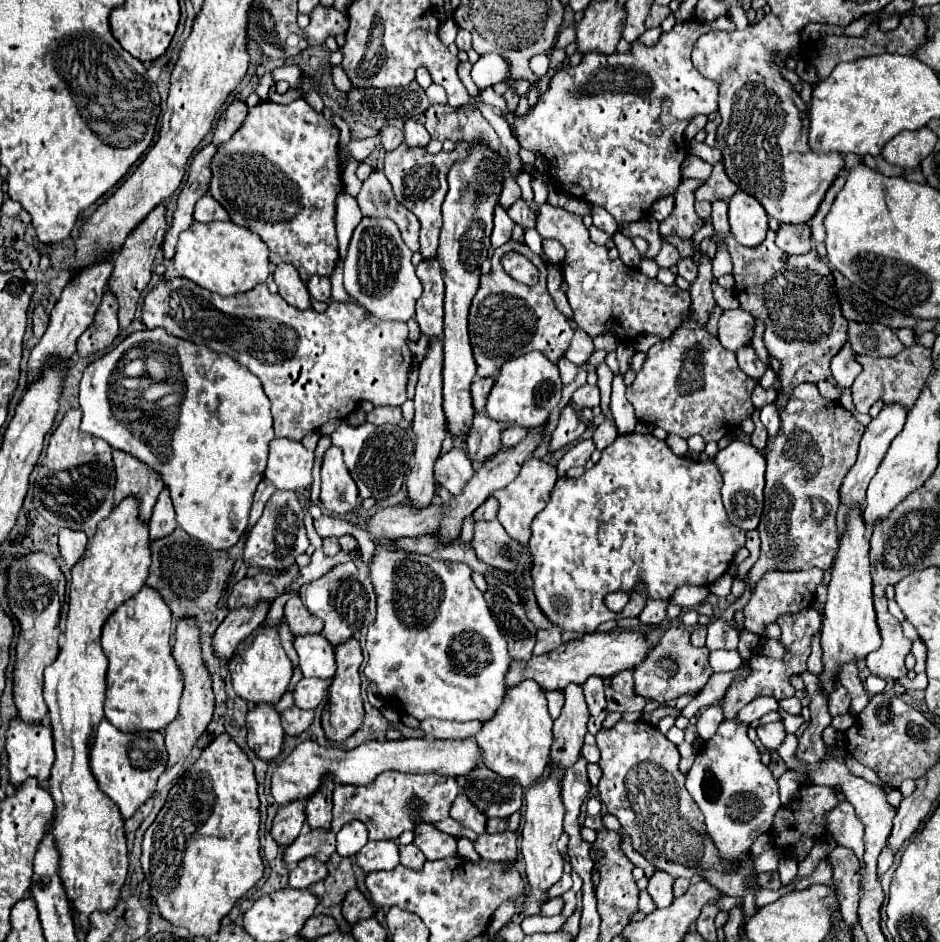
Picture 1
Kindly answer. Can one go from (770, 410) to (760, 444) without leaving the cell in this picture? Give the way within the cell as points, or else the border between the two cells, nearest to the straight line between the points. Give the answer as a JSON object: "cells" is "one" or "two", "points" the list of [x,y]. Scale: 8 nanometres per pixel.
{"cells":"two","points":[[761,409],[760,421],[762,421],[762,423],[766,426],[770,441]]}

